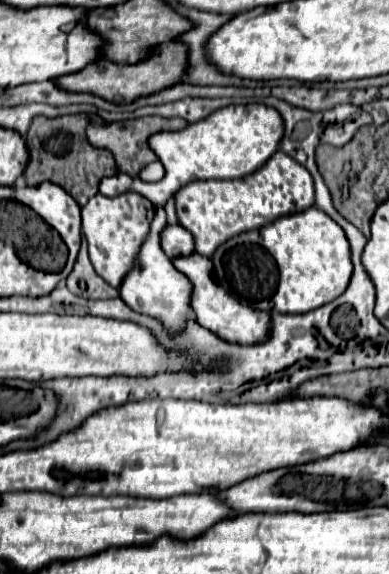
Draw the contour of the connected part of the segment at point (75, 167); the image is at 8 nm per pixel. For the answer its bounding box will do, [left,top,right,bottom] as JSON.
[23,113,111,207]

